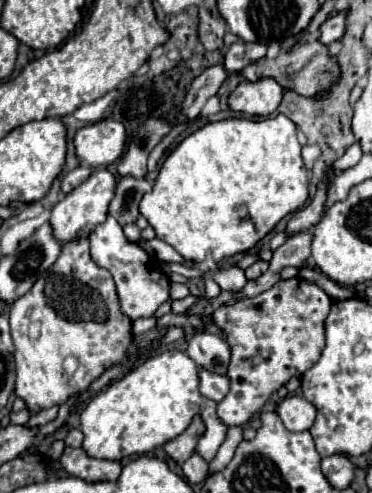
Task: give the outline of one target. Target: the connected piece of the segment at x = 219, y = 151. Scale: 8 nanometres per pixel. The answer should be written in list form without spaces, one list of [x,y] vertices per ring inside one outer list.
[[[286,115],[266,119],[224,119],[208,123],[188,135],[162,163],[154,189],[140,201],[140,213],[154,227],[156,237],[172,245],[184,259],[228,259],[252,249],[288,213],[308,199],[308,171],[300,157],[296,125]]]

